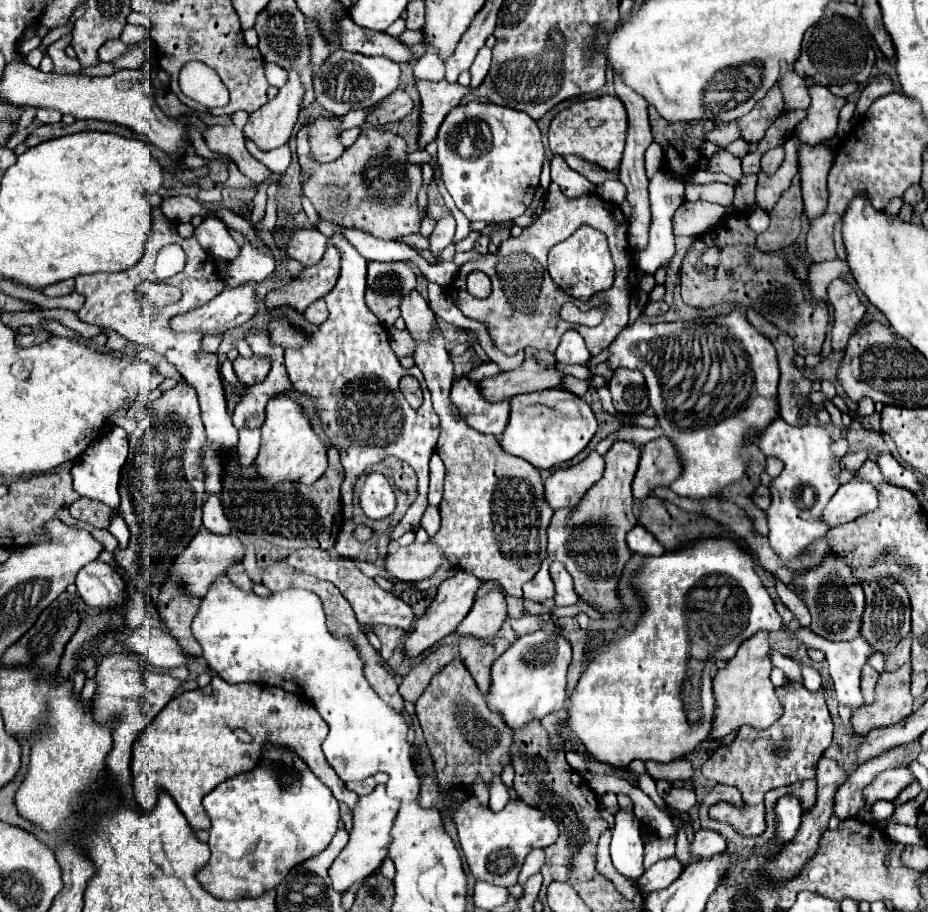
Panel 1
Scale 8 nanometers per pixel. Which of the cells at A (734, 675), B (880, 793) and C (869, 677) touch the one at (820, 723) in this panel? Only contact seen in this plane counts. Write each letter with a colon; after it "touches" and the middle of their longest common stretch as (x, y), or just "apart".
A: touches (773, 722)
B: apart
C: apart

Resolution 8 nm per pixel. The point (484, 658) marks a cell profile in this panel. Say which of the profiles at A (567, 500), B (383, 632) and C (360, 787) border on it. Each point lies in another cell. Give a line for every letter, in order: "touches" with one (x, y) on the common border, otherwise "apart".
A: apart
B: apart
C: apart

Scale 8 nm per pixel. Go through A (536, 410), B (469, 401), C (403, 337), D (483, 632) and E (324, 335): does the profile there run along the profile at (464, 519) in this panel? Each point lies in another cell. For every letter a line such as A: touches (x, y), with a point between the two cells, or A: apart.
A: touches (516, 456)
B: touches (464, 417)
C: touches (414, 346)
D: touches (493, 580)
E: touches (431, 405)

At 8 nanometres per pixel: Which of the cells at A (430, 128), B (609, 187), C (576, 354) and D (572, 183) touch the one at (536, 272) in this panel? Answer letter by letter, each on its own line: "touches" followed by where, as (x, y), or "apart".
A: apart
B: touches (607, 199)
C: touches (565, 332)
D: touches (570, 196)

